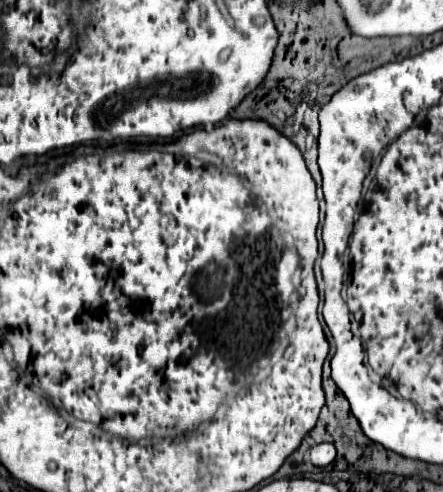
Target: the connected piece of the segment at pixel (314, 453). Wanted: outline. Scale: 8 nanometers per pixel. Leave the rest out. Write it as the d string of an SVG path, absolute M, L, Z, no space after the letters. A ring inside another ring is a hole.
M314 444L310 448L310 462L314 466L328 466L336 456L334 444Z

